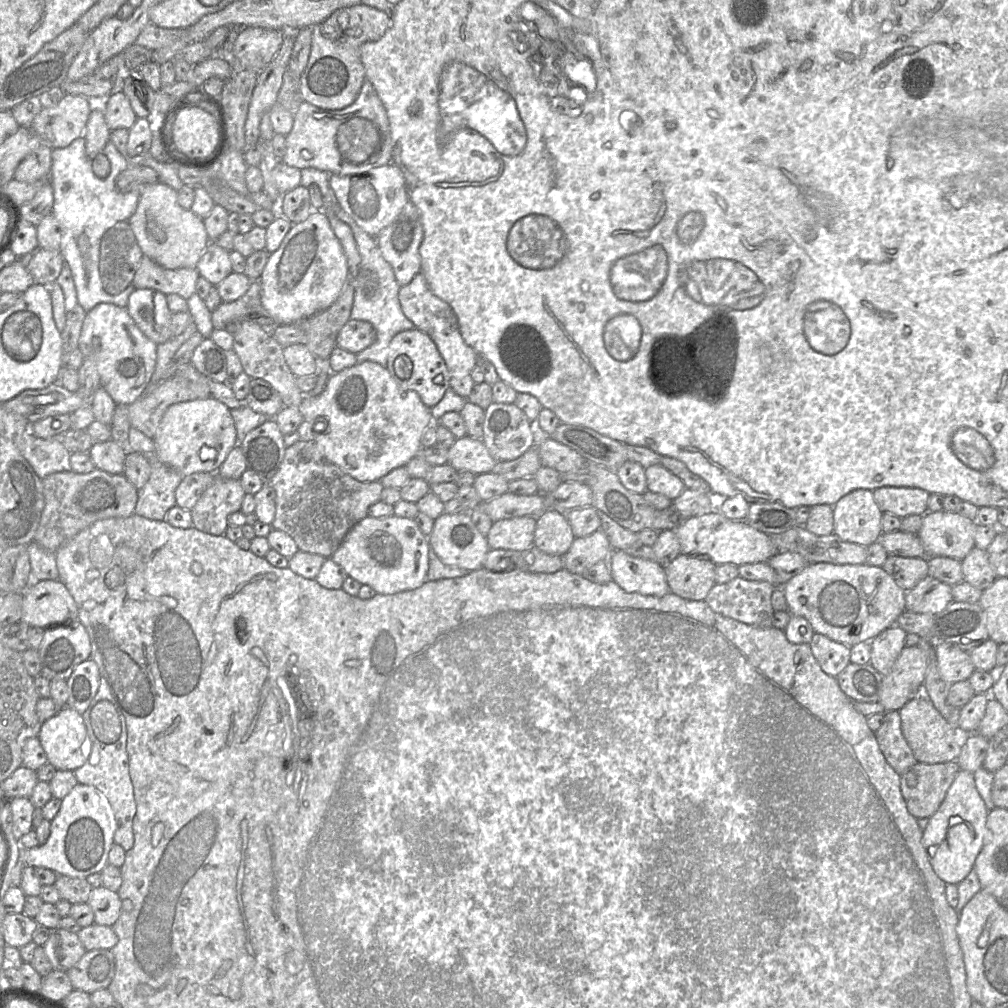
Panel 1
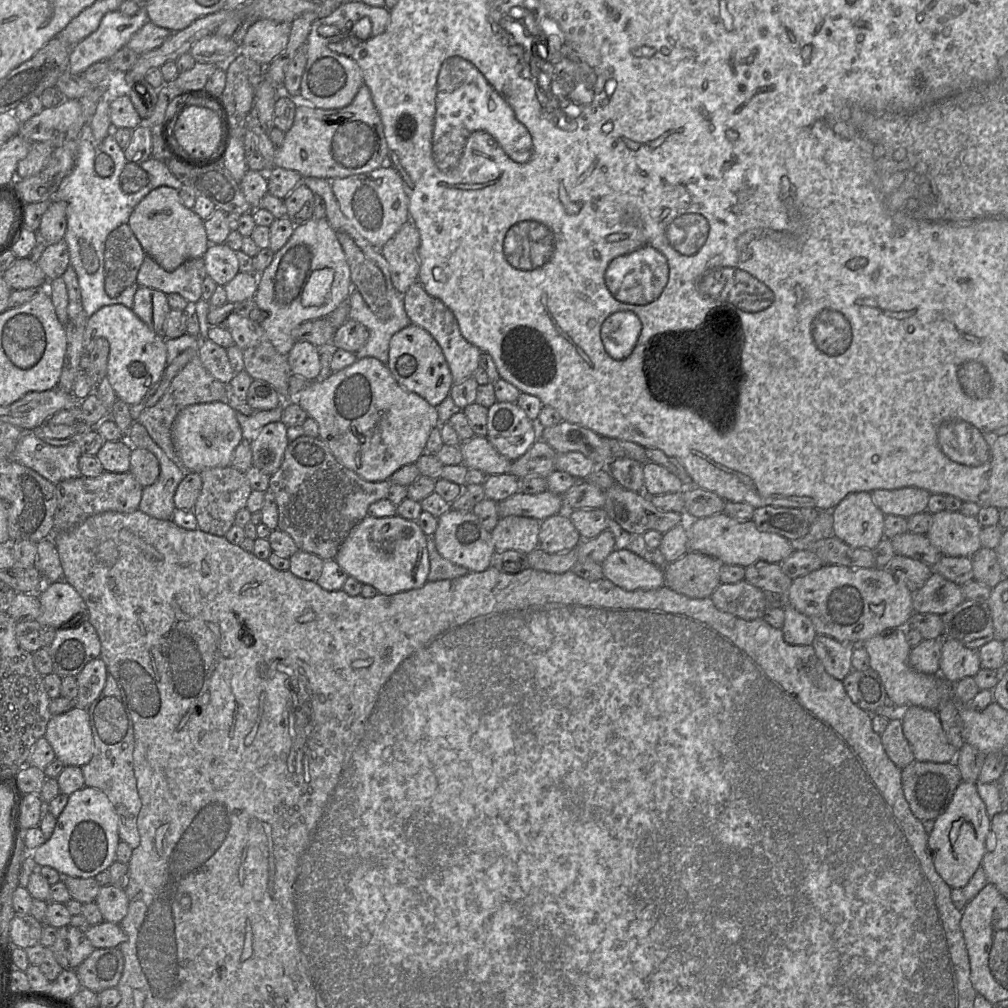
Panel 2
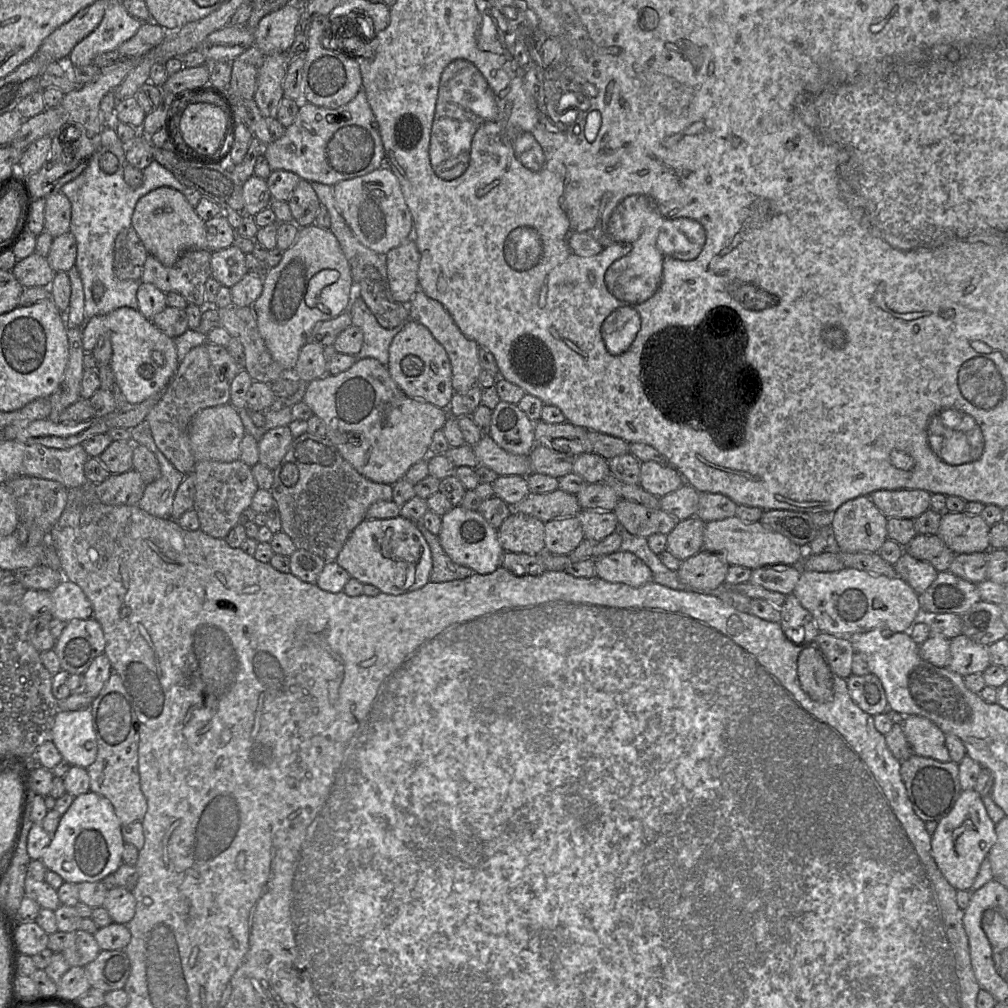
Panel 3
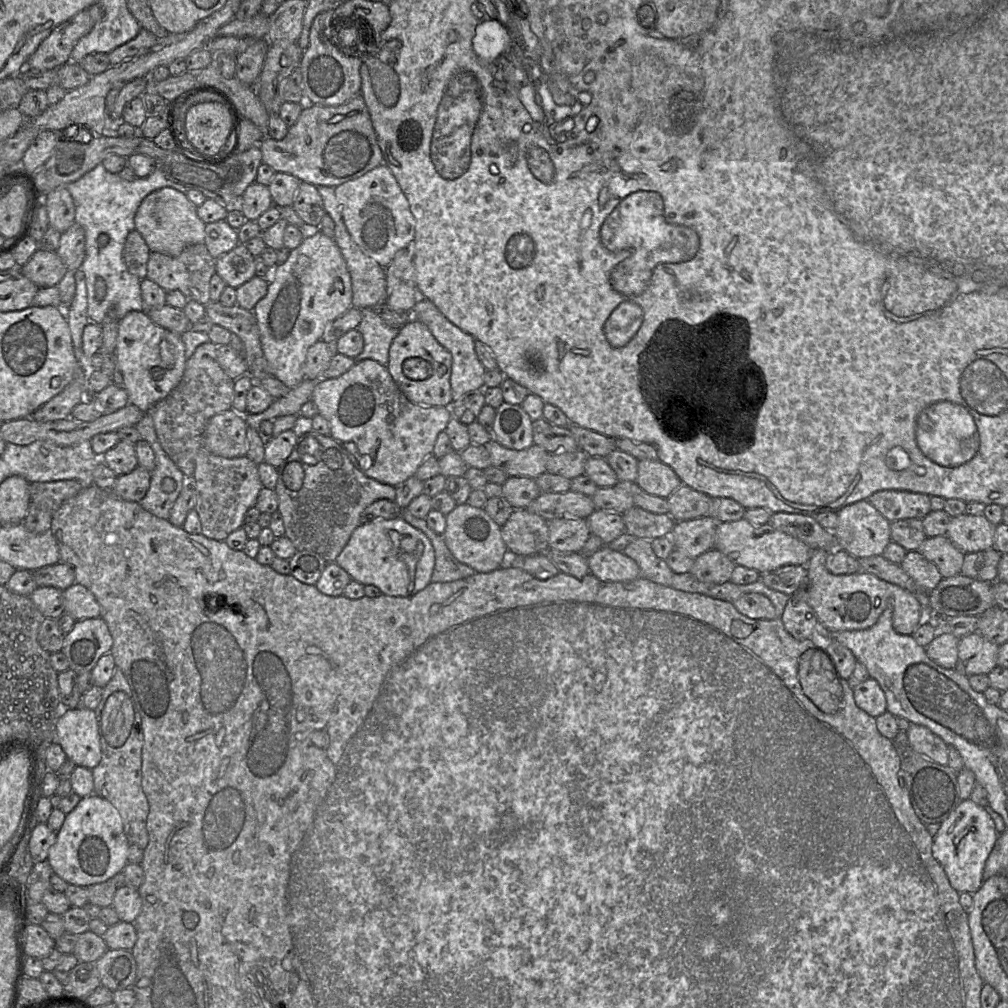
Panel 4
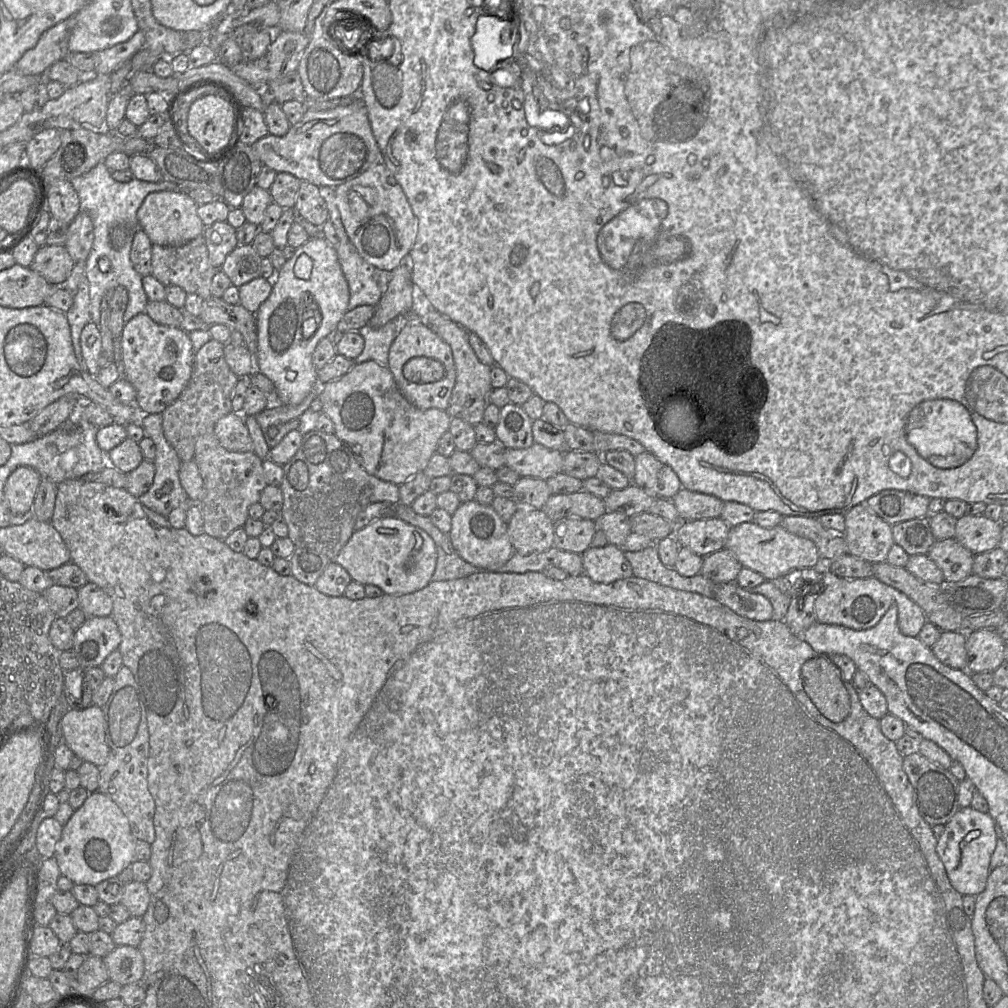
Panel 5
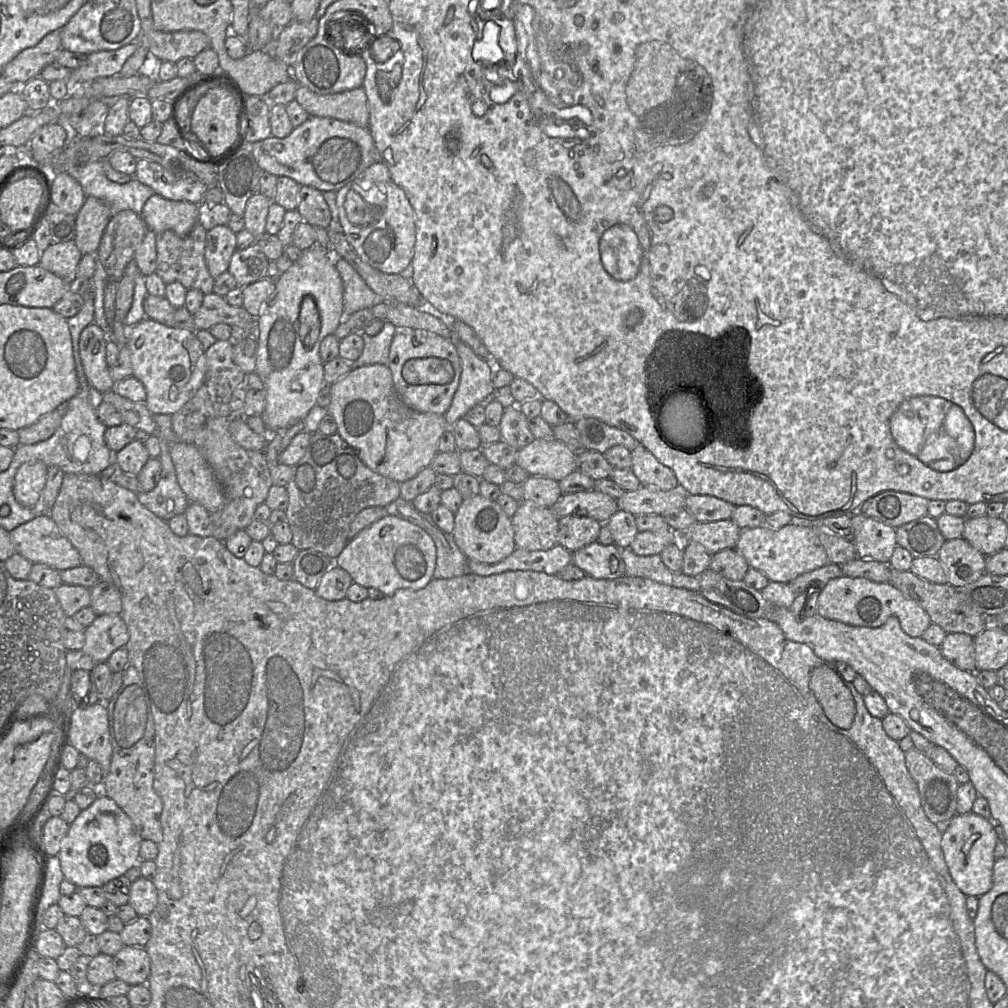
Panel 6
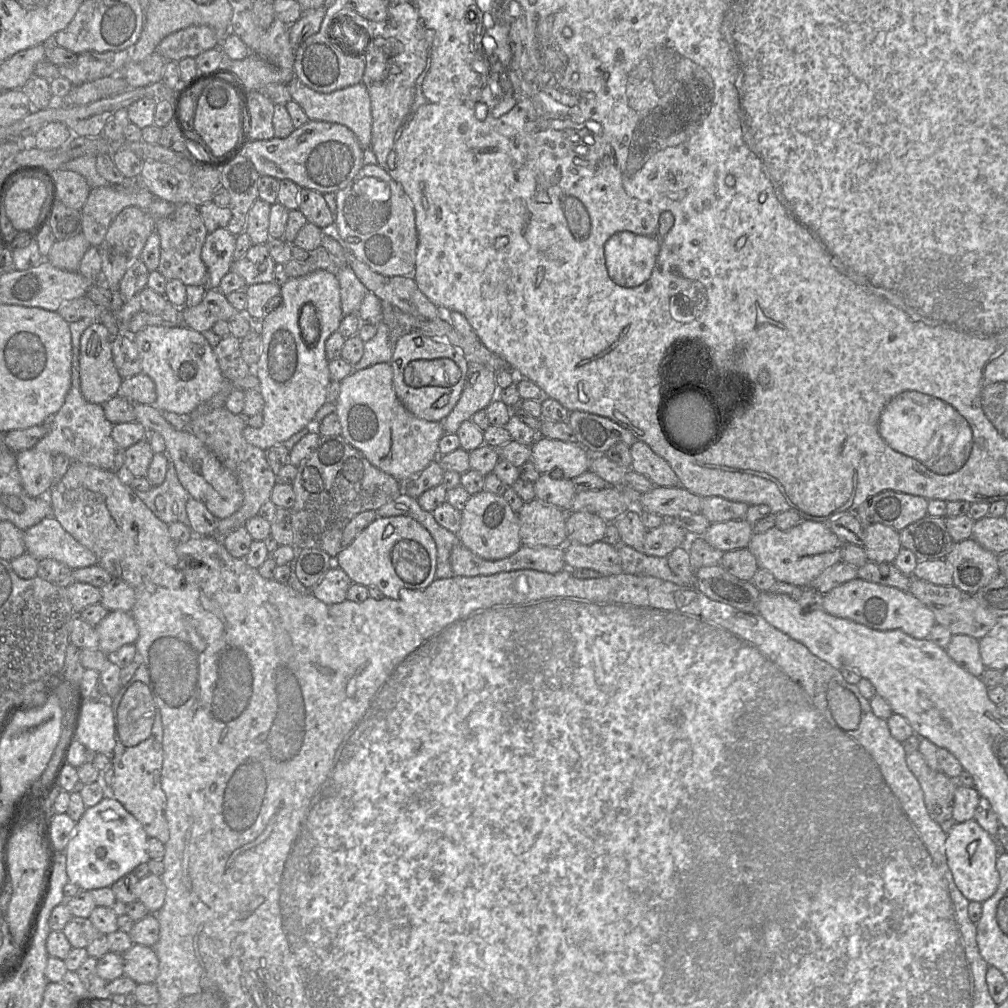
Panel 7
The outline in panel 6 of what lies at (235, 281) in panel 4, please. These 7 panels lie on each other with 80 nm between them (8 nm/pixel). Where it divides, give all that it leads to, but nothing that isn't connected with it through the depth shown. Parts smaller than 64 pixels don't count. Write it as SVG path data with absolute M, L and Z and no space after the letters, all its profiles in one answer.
M254 243L243 250L236 250L231 257L228 272L231 273L238 287L245 287L251 283L267 277L269 259Z

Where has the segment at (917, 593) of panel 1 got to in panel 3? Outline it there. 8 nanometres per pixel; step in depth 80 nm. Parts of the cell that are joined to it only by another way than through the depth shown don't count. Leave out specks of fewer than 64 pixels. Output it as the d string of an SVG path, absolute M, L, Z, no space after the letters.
M949 571L938 572L937 578L918 596L923 614L962 614L980 601L977 584Z

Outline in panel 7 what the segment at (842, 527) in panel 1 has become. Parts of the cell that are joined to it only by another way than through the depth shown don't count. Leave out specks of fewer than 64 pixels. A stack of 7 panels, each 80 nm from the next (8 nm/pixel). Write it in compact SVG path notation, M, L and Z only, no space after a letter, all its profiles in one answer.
M881 524L864 526L862 546L868 561L892 564L902 547L899 532Z

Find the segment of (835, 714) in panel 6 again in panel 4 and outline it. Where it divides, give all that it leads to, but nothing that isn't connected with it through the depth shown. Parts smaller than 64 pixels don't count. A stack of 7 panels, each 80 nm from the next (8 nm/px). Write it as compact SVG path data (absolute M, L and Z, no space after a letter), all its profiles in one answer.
M812 648L801 655L799 681L804 694L823 713L834 714L841 708L843 688L824 651Z

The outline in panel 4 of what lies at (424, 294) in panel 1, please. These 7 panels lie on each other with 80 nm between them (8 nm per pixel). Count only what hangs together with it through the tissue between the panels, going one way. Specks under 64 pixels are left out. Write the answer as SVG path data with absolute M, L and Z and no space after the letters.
M418 297L418 301L412 308L412 315L414 320L425 324L435 339L452 355L452 372L450 376L452 402L460 399L468 392L483 391L485 388L484 374L486 369L476 354L475 338L449 321L439 309L425 297Z

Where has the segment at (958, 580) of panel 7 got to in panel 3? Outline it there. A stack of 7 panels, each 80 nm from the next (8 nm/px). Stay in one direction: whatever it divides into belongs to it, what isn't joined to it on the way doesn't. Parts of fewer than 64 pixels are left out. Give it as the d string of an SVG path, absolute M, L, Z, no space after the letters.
M916 534L904 546L904 551L912 557L930 563L937 572L946 572L955 557L937 534Z

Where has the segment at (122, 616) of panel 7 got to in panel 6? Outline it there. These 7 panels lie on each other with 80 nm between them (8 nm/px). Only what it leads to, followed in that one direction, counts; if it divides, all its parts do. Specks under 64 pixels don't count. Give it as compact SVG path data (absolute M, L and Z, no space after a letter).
M103 614L85 628L85 644L81 650L97 664L108 660L111 654L129 641L127 626L120 615Z

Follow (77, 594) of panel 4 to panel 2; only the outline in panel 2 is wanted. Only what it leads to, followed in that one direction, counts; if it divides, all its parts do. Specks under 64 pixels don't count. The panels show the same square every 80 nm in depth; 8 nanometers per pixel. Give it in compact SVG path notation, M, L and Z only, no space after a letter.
M65 580L44 584L37 593L41 613L35 620L41 626L58 629L88 620L84 600Z

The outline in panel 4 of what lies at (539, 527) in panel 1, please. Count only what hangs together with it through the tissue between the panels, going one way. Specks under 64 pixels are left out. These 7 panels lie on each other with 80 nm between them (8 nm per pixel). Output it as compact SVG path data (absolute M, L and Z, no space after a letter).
M563 517L548 521L549 550L580 552L591 531L586 518Z

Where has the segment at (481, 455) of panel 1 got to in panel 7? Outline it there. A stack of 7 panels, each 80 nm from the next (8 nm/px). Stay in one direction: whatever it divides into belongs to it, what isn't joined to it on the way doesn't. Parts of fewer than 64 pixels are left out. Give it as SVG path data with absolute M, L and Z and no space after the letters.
M538 436L531 445L529 461L541 474L572 479L589 470L590 457L578 443Z

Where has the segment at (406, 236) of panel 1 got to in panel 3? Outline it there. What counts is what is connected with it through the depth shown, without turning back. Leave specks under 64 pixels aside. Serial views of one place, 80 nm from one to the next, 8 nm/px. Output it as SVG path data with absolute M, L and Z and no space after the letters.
M413 238L391 249L384 256L393 300L408 304L419 289L420 254Z

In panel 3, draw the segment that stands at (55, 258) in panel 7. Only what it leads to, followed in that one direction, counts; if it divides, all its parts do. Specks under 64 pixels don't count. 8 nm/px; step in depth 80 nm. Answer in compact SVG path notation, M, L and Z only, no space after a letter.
M36 253L17 261L11 271L24 288L49 288L56 275L47 258Z

